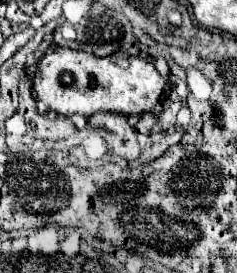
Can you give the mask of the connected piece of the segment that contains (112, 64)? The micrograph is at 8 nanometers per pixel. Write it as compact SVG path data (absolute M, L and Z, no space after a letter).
M54 48L40 58L34 76L38 100L64 116L72 116L74 112L84 116L92 116L96 112L116 112L124 116L152 112L160 102L164 86L166 80L158 74L152 62L140 56L128 56L124 52L98 58L82 50Z

